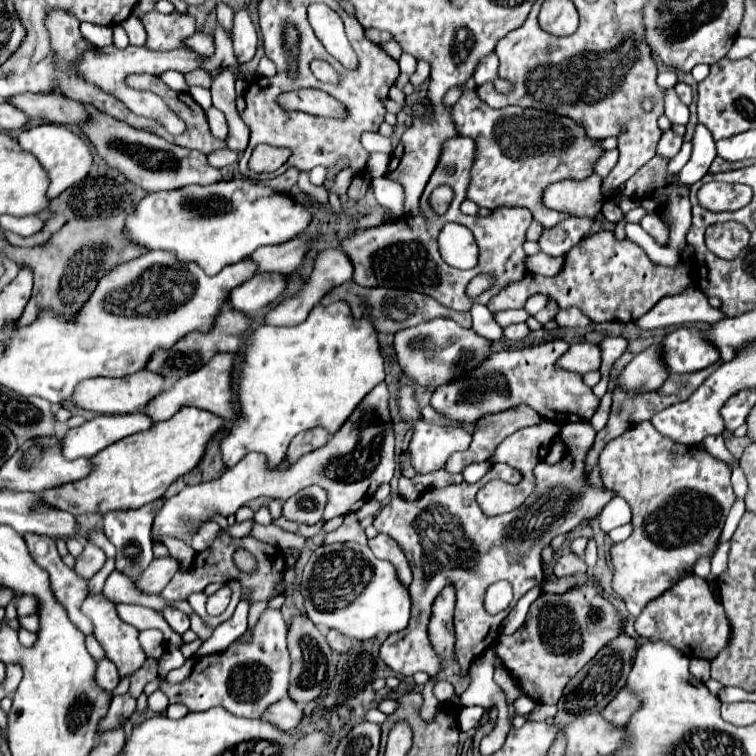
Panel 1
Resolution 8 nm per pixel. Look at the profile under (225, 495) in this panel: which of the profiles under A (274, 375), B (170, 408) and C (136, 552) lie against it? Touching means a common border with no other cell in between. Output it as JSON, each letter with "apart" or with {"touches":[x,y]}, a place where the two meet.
{"A":{"touches":[258,452]},"B":"apart","C":{"touches":[153,522]}}

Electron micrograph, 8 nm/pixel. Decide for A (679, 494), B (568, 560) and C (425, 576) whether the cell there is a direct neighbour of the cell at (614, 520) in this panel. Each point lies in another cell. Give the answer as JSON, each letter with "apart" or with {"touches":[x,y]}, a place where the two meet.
{"A":{"touches":[628,504]},"B":"apart","C":{"touches":[604,505]}}

